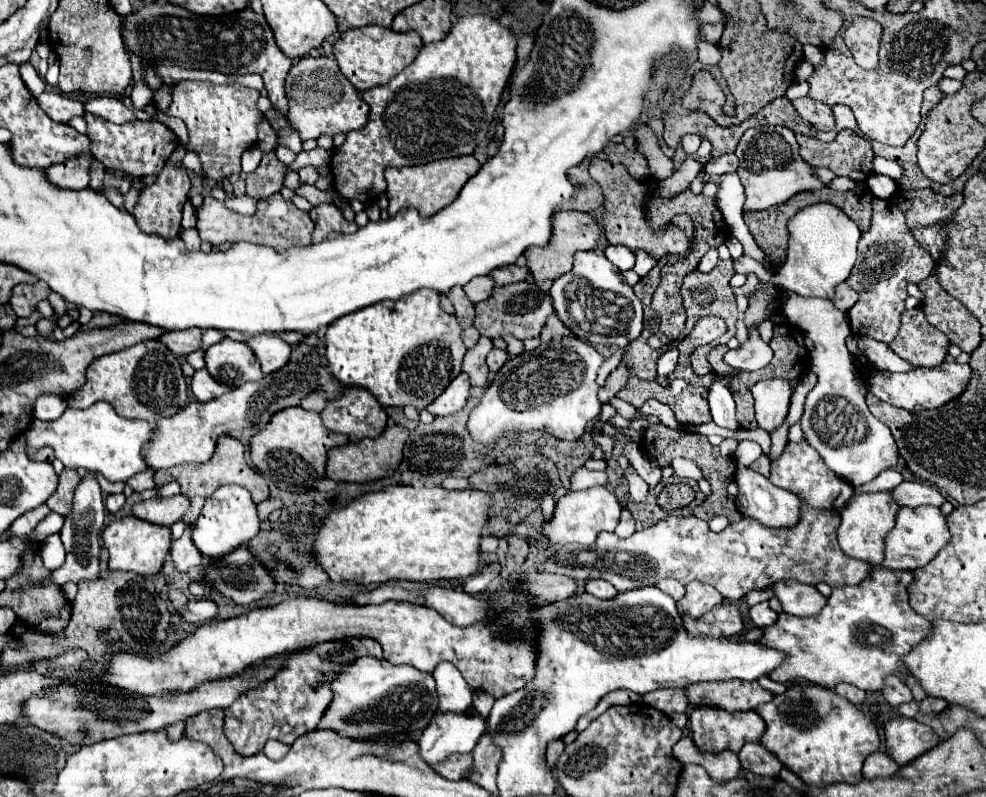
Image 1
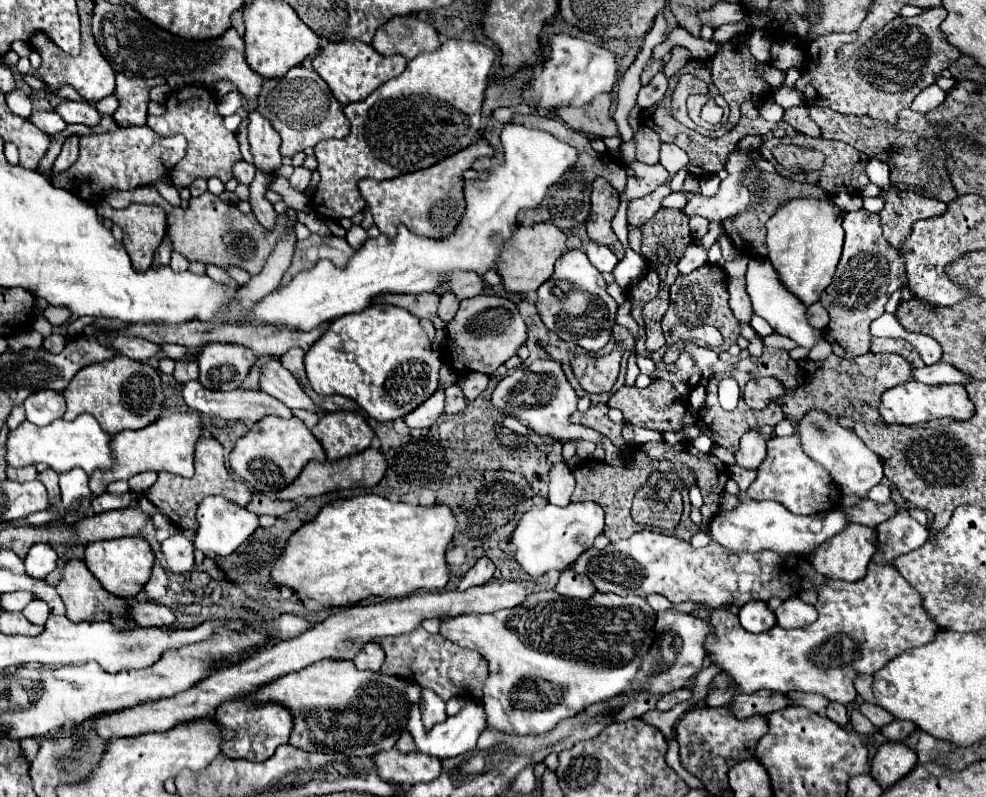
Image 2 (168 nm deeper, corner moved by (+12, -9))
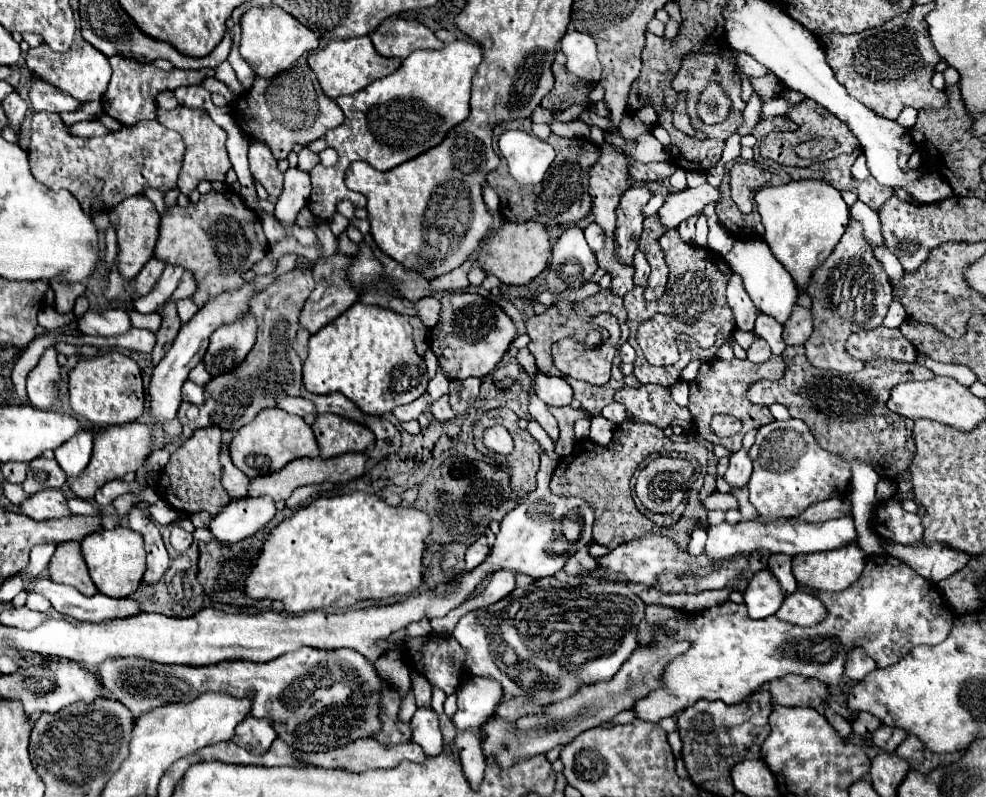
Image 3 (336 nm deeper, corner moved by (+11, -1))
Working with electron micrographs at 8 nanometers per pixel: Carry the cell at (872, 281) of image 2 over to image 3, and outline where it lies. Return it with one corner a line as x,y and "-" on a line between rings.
858,220
850,222
832,256
814,272
808,294
814,298
814,332
804,344
808,360
816,368
836,372
862,370
864,362
858,362
846,354
846,340
858,330
870,330
882,324
892,300
892,286
882,264
876,260
874,250
864,240
864,230

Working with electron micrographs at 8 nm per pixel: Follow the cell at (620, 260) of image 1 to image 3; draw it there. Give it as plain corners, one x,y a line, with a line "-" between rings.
590,224
590,226
584,230
584,234
586,234
588,246
590,246
594,252
602,250
602,246
604,246
604,230
602,230
598,224

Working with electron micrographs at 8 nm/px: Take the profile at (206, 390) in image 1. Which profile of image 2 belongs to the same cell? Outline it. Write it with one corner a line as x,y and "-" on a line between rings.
191,380
187,384
183,384
183,400
185,404
195,410
195,412
201,412
209,418
223,418
223,420
239,420
239,422
257,422
261,420
263,416
267,414
275,414
275,416
281,416
281,418
291,418
293,412
283,404
279,402
277,398
265,394
265,392
245,392
245,390
233,390
233,392
219,392
219,390
207,390
205,386
201,386
201,382
197,380

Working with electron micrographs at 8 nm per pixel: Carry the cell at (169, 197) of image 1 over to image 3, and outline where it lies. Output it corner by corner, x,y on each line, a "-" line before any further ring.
138,194
138,196
130,196
130,198
122,200
118,206
110,208
108,216
110,216
110,224
116,228
116,234
118,234
118,246
120,246
118,270
122,274
122,278
132,280
138,276
142,266
154,256
154,246
156,246
158,228
160,228
160,214
156,212
154,204
146,196

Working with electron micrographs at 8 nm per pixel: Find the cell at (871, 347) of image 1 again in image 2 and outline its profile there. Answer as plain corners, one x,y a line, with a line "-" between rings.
937,362
933,366
923,366
921,370
915,370
915,378
923,384
961,384
967,386
969,376
959,372
957,368
945,364
945,362

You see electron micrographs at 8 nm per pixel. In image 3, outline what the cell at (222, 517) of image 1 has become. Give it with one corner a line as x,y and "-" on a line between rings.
248,496
222,506
222,510
212,518
208,530
212,532
214,540
234,544
258,532
274,518
274,514
276,506
270,496

